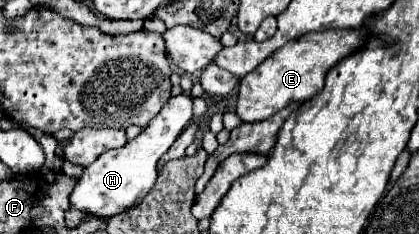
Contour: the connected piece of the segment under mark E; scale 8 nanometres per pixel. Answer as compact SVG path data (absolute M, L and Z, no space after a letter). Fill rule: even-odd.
M328 29L320 33L308 33L296 41L286 43L240 81L236 115L244 123L258 123L270 119L274 113L292 103L302 103L310 99L324 87L324 77L328 69L362 43L362 29Z

